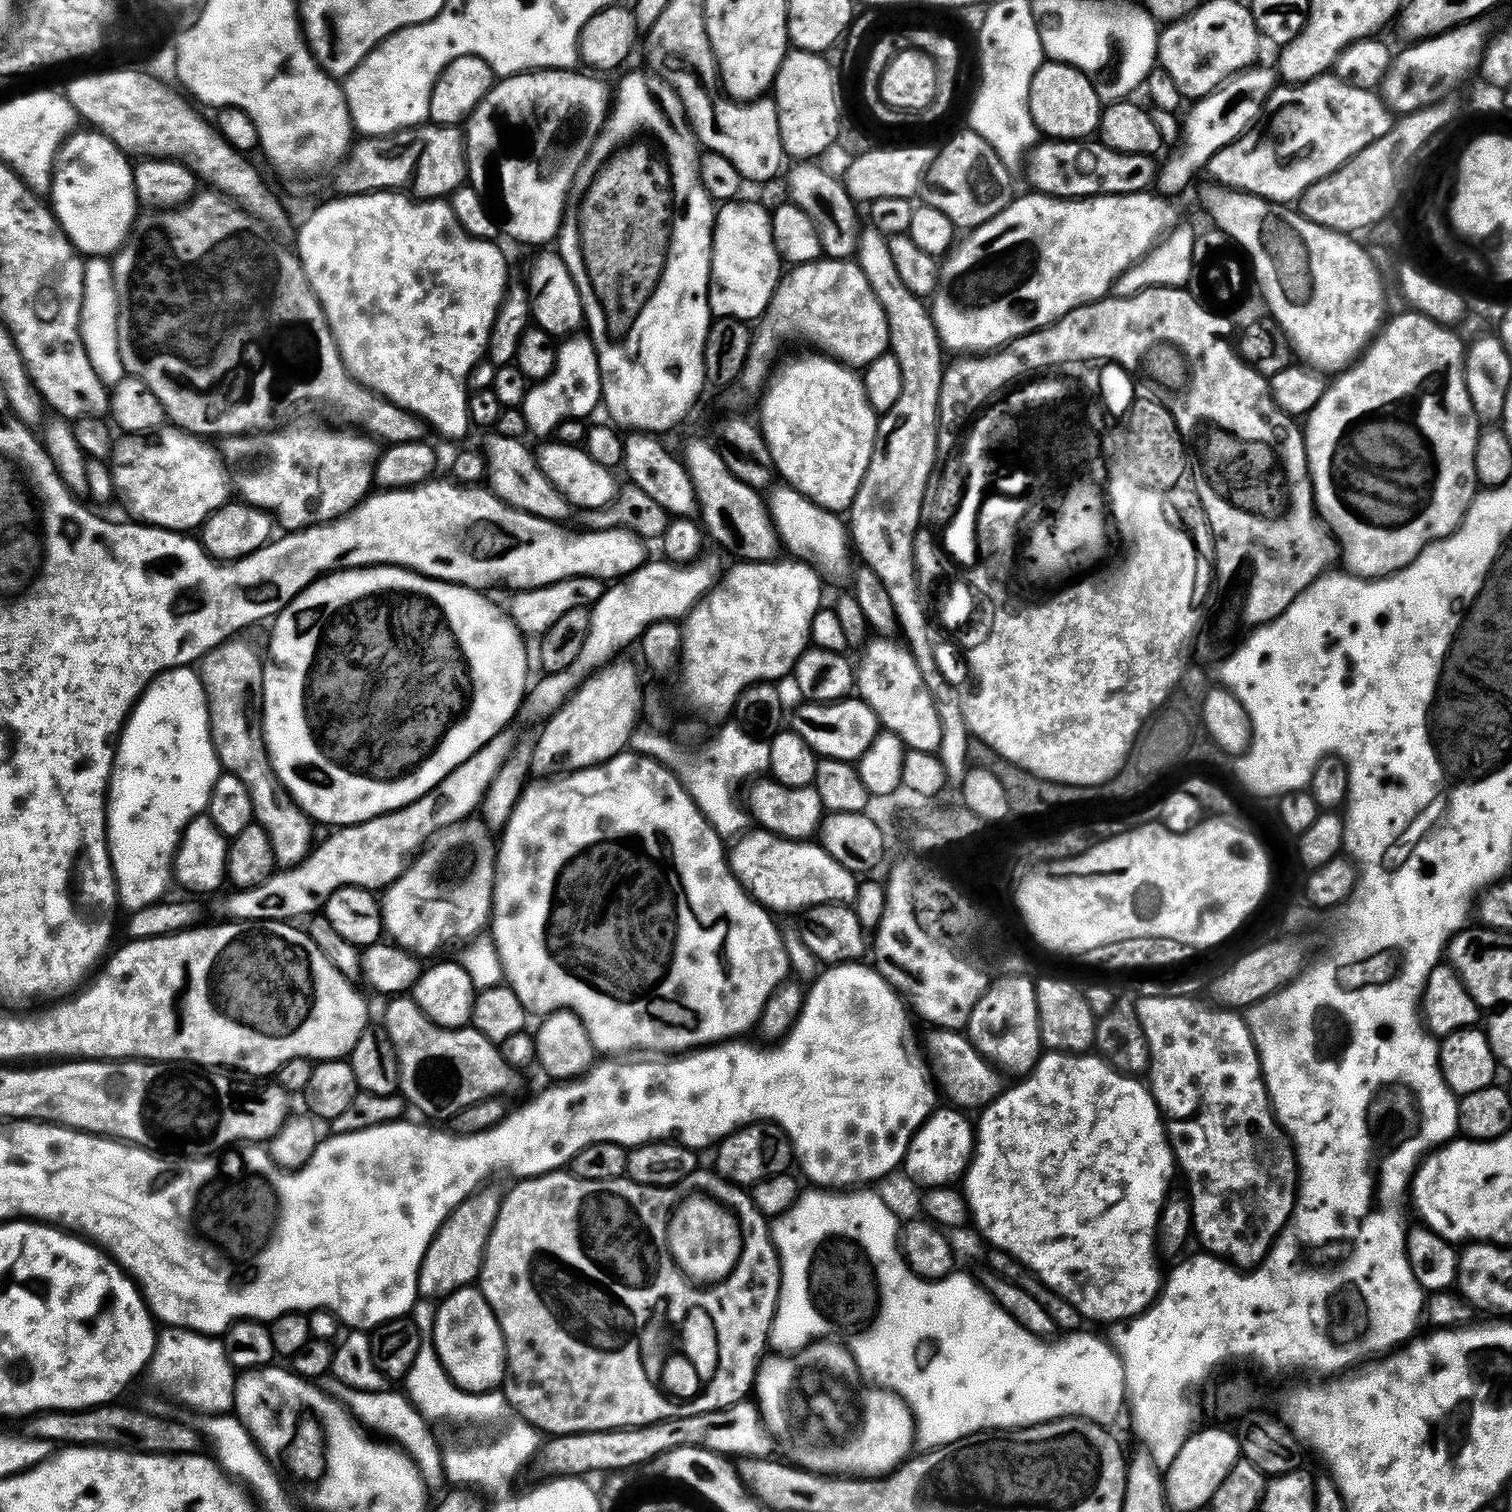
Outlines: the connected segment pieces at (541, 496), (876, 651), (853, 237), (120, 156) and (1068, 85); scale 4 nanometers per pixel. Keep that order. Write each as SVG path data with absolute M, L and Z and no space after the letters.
M512 436L489 438L488 448L486 447L486 480L490 491L502 503L520 512L528 512L531 516L553 522L564 522L574 512L574 505L554 487L546 474L542 474L537 453L531 452L522 441L515 440Z
M869 639L863 645L860 664L858 660L854 668L855 691L859 699L872 707L881 725L894 733L911 751L939 753L942 722L933 689L924 678L924 668L916 653L897 640Z
M796 162L787 169L788 192L791 203L799 207L810 218L816 227L817 238L823 255L830 260L851 260L857 255L858 245L862 235L860 220L856 217L857 201L845 185L843 179L835 180L824 168L819 168L816 162Z
M80 130L69 136L60 149L59 167L55 169L52 178L50 204L60 222L60 227L76 247L77 252L88 258L108 258L120 250L138 219L136 177L129 157L121 152L114 141L95 130L87 131Z
M1046 62L1041 66L1032 83L1028 105L1036 127L1045 137L1084 142L1101 131L1102 103L1092 80L1089 73L1068 64Z

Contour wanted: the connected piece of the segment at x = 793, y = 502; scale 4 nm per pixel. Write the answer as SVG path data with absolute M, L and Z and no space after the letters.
M779 486L767 497L768 514L772 525L776 528L781 545L788 548L793 557L815 566L821 573L840 572L848 564L848 548L850 552L850 536L839 515L818 507L814 501L808 500L795 488Z

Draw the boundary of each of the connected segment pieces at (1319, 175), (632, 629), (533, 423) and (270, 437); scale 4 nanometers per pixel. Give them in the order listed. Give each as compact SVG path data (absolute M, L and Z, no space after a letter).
M1335 74L1317 75L1315 78L1296 86L1292 101L1277 114L1268 128L1268 133L1257 142L1255 135L1249 134L1224 148L1207 166L1207 175L1212 175L1217 185L1231 188L1234 192L1246 192L1250 196L1260 196L1275 204L1291 205L1299 201L1305 192L1333 176L1340 168L1355 159L1360 152L1378 142L1392 129L1393 113L1375 91L1367 92L1361 88L1342 82Z
M705 551L702 558L687 566L677 566L671 562L648 562L631 576L613 583L591 609L594 636L618 636L626 630L626 634L639 641L653 624L683 621L706 590L715 588L725 575L725 557L716 552Z
M571 337L559 347L554 374L547 382L533 385L522 405L527 426L534 435L542 438L541 440L549 439L549 435L562 422L590 415L596 408L599 409L603 401L600 360L591 339L582 337Z
M326 428L288 431L230 436L223 441L222 455L230 465L235 491L243 503L263 508L275 517L279 527L281 524L294 533L345 516L369 495L378 459L377 445L369 437L352 430L330 432Z

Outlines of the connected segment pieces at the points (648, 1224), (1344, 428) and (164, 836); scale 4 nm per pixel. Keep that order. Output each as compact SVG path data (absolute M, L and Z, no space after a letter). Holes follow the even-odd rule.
M557 1170L549 1172L547 1176L534 1176L531 1178L524 1178L519 1181L520 1184L508 1197L499 1201L500 1212L497 1214L496 1225L494 1226L490 1238L488 1239L488 1245L484 1251L484 1265L480 1267L480 1275L478 1277L478 1287L480 1292L486 1298L486 1302L490 1306L490 1310L494 1310L494 1314L498 1318L498 1326L502 1330L504 1335L504 1349L508 1351L508 1370L506 1373L506 1379L502 1385L502 1391L504 1397L507 1398L508 1403L511 1404L513 1412L524 1420L528 1424L532 1425L537 1432L543 1434L548 1438L555 1438L558 1436L577 1436L578 1434L586 1434L587 1432L617 1432L620 1428L645 1428L651 1424L661 1424L667 1420L681 1420L682 1418L690 1418L691 1416L701 1416L706 1414L704 1410L704 1397L708 1396L708 1383L713 1382L712 1368L716 1369L716 1360L720 1360L720 1368L744 1368L744 1364L752 1364L752 1360L765 1359L766 1354L764 1351L769 1351L770 1337L772 1334L772 1323L776 1317L776 1307L780 1304L780 1254L776 1250L776 1243L772 1240L772 1229L769 1221L757 1210L752 1201L751 1195L747 1191L740 1190L737 1196L724 1196L723 1192L717 1190L713 1186L714 1178L704 1172L705 1170L697 1171L695 1176L689 1178L689 1180L683 1180L681 1184L675 1184L669 1188L651 1188L650 1186L642 1186L636 1184L633 1180L627 1178L623 1180L583 1180L580 1176L572 1175L568 1170ZM696 1184L702 1184L704 1190L702 1194L710 1198L710 1202L720 1202L723 1212L732 1212L732 1224L734 1224L734 1232L736 1232L736 1256L732 1260L732 1268L728 1268L724 1274L704 1274L706 1272L706 1262L710 1262L710 1256L702 1258L702 1268L684 1268L684 1246L682 1246L682 1268L680 1268L680 1250L678 1246L688 1242L688 1232L680 1232L678 1224L678 1210L682 1210L682 1204L688 1200L688 1186L696 1186ZM606 1200L620 1200L624 1206L620 1210L626 1210L626 1220L622 1220L622 1224L618 1224L618 1228L612 1228L612 1232L602 1232L602 1210L606 1212ZM700 1288L709 1288L708 1296ZM744 1288L756 1288L756 1300L752 1300L752 1292L748 1292L748 1300L744 1300ZM740 1312L760 1312L760 1316L740 1316ZM752 1320L760 1320L760 1332L756 1332L756 1324L752 1324Z
M1408 310L1405 313L1405 316L1400 316L1397 320L1389 319L1383 325L1382 331L1368 345L1358 362L1353 363L1351 367L1339 373L1331 381L1328 391L1324 393L1322 402L1318 402L1316 409L1308 413L1306 417L1305 441L1308 465L1312 471L1314 503L1317 509L1323 512L1329 523L1346 523L1350 526L1352 542L1349 550L1348 548L1346 550L1346 560L1348 556L1348 564L1352 567L1349 568L1351 575L1359 576L1367 581L1379 580L1386 576L1392 576L1396 572L1401 572L1403 568L1412 565L1427 550L1429 544L1445 540L1447 536L1452 535L1460 527L1460 523L1464 521L1465 514L1468 513L1472 501L1478 495L1474 454L1478 450L1482 421L1474 410L1474 402L1470 398L1470 390L1466 386L1466 378L1464 377L1466 344L1463 344L1452 333L1455 331L1451 327L1437 324L1429 316L1421 316L1415 310Z
M191 667L174 668L157 676L154 683L144 692L132 710L128 723L124 725L116 748L116 760L112 764L112 779L108 781L108 855L112 858L112 871L116 873L116 891L121 905L128 907L129 913L140 912L149 908L151 904L161 903L165 899L164 891L174 880L174 857L176 849L180 846L180 838L183 836L188 824L198 816L207 813L210 794L222 774L220 759L212 745L212 728L208 717L208 695L204 693L204 683L200 681L199 671Z

